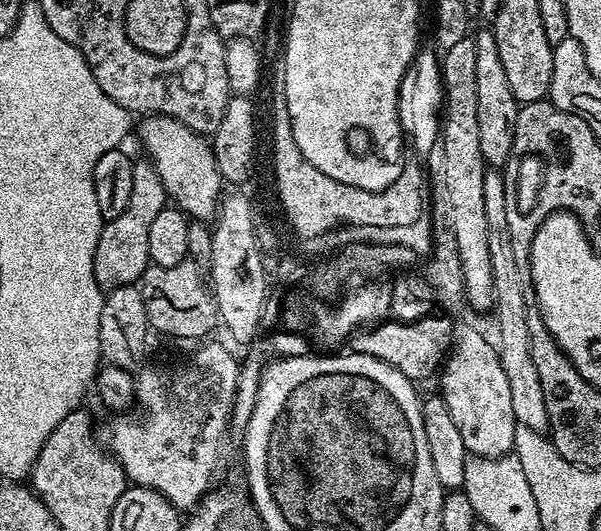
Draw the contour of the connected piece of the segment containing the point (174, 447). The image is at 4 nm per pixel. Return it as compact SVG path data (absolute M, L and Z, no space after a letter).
M204 342L184 363L155 363L135 380L136 413L119 413L107 423L106 450L123 466L123 472L136 487L148 487L164 495L180 512L190 512L199 500L212 490L215 478L223 467L223 454L227 451L227 431L231 410L237 393L240 360L230 346Z

